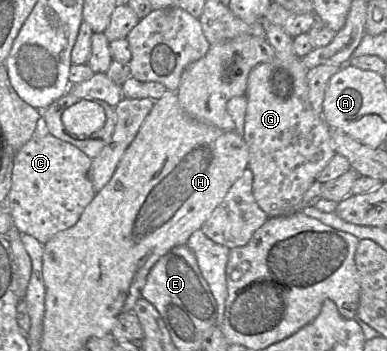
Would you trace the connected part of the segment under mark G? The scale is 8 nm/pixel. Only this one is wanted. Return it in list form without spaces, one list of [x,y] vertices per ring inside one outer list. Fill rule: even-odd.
[[[266,24],[266,39],[274,48],[275,55],[271,61],[253,68],[248,76],[243,138],[249,151],[248,168],[253,174],[253,197],[268,217],[276,217],[300,211],[304,193],[336,153],[331,145],[330,127],[322,114],[315,112],[309,102],[309,69],[294,52],[293,37],[276,25]]]

